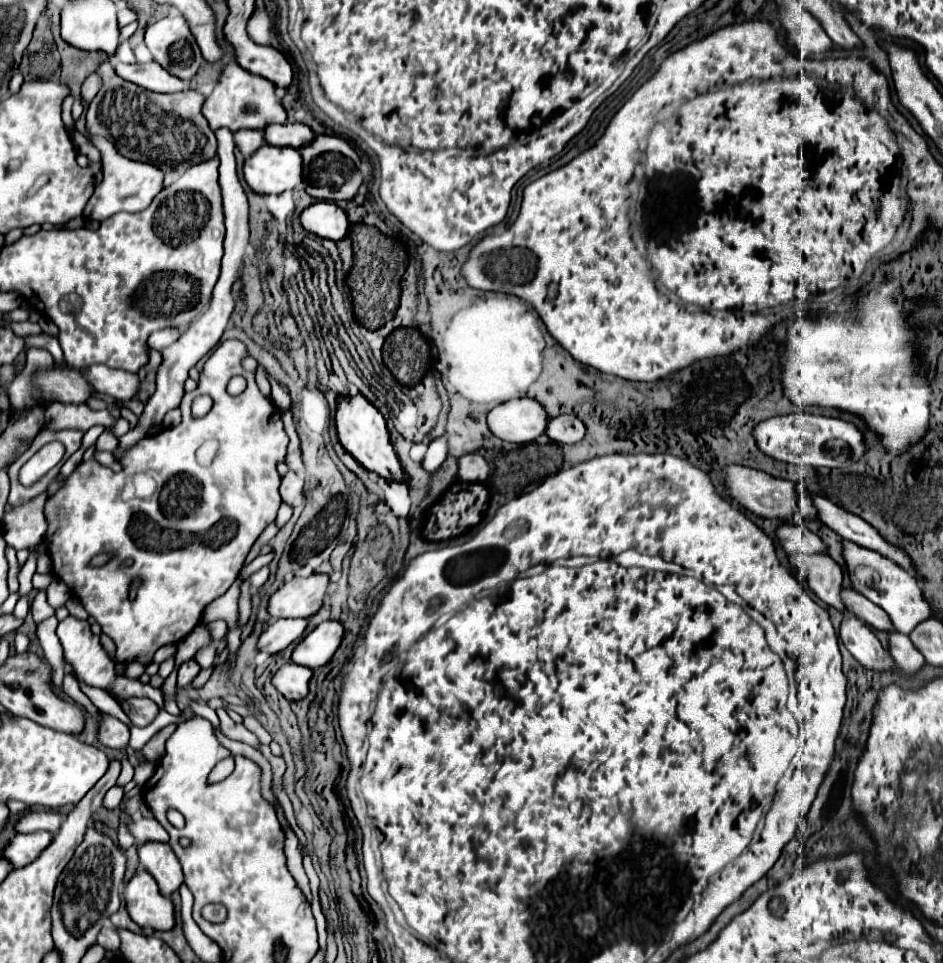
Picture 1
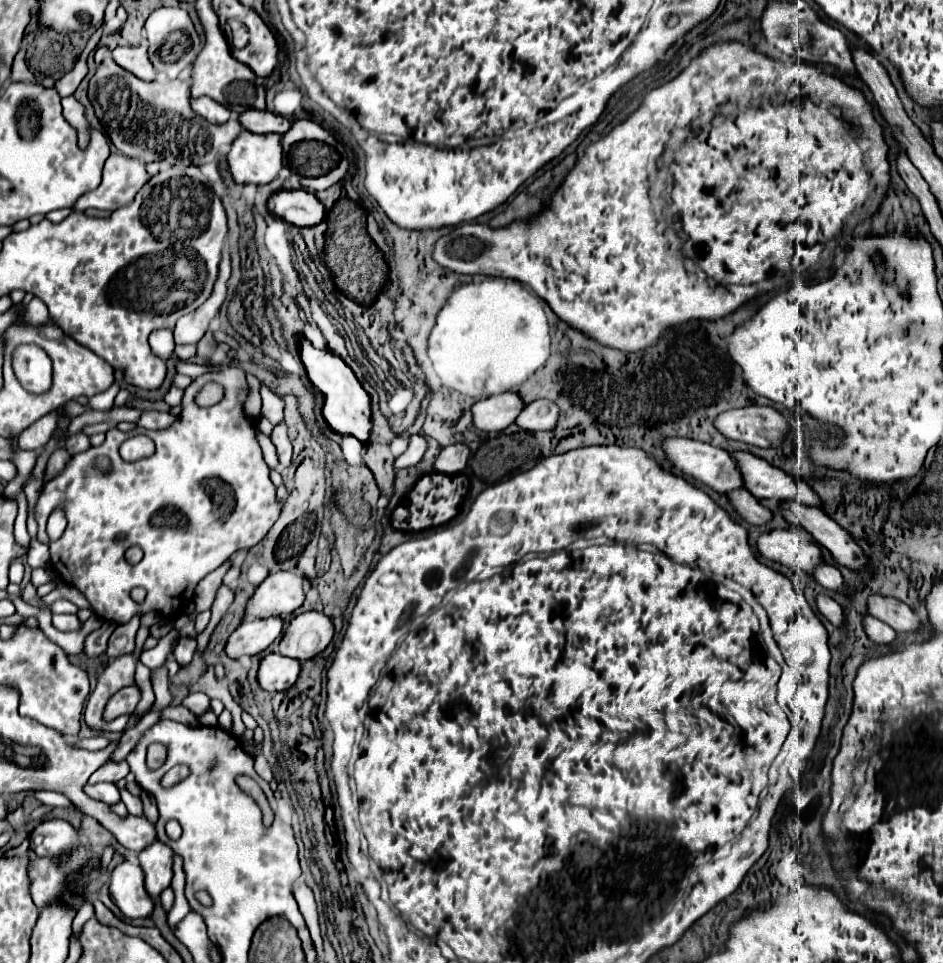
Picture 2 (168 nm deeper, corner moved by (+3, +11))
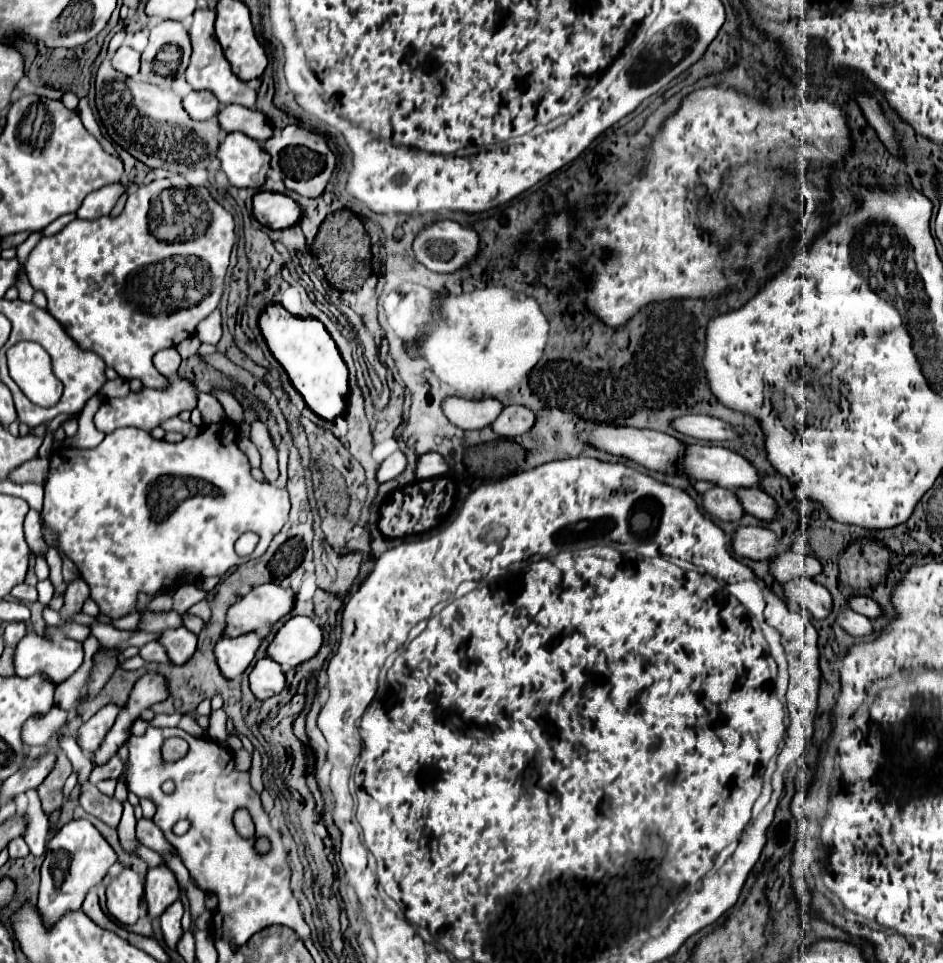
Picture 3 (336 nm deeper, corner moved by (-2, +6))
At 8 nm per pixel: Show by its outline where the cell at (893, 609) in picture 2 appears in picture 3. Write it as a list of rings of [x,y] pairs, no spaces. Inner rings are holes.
[[[851,597],[849,607],[851,607],[853,611],[869,617],[871,621],[877,621],[877,619],[883,617],[881,605],[879,605],[875,599],[871,599],[871,597]]]

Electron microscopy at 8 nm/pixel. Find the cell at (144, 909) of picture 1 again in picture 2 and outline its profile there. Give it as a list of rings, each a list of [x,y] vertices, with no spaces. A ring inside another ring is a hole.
[[[122,862],[112,870],[110,896],[126,918],[144,918],[152,914],[154,902],[144,890],[144,876],[138,864]]]

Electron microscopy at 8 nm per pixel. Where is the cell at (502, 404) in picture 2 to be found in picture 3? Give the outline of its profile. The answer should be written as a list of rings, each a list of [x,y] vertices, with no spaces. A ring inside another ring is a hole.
[[[449,397],[443,403],[443,411],[451,423],[457,427],[469,431],[469,429],[485,429],[499,417],[503,411],[503,403],[497,399],[481,399],[481,401],[471,401],[471,399],[459,399],[459,397]]]

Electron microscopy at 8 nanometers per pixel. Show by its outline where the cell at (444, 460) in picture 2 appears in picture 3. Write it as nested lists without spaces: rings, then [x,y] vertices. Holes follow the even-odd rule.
[[[425,453],[417,461],[415,477],[417,479],[433,479],[433,477],[445,475],[447,471],[449,471],[449,465],[439,453]]]

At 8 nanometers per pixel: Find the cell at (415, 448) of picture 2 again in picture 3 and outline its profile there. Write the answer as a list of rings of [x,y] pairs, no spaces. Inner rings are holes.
[[[403,451],[393,453],[391,457],[387,457],[387,459],[381,463],[381,467],[379,467],[379,471],[377,471],[379,483],[385,483],[385,481],[391,481],[391,479],[399,477],[399,475],[405,471],[405,467],[407,467],[407,457],[405,457],[405,453],[403,453]]]

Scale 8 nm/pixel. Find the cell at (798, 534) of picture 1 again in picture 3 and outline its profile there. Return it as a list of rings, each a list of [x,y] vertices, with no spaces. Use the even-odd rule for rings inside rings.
[[[721,487],[703,493],[703,505],[713,517],[719,517],[723,521],[739,521],[745,513],[737,501],[737,493]]]

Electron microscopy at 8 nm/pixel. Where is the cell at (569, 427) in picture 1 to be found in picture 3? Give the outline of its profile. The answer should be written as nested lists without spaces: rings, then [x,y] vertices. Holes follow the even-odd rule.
[[[509,405],[503,409],[491,429],[503,437],[517,437],[527,433],[531,425],[535,425],[535,413],[531,413],[531,409],[521,405]]]

